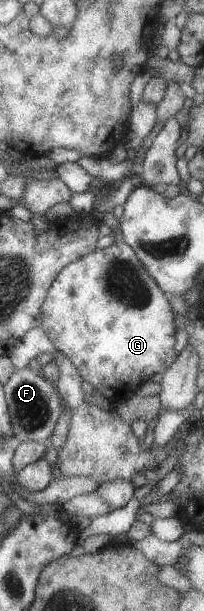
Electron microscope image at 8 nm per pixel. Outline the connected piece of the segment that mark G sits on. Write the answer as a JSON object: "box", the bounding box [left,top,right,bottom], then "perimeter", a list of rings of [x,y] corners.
{"box":[40,241,175,402],"perimeter":[[[114,241],[105,249],[95,250],[68,263],[57,275],[40,307],[41,325],[48,340],[78,371],[80,378],[98,394],[108,394],[116,402],[130,398],[156,373],[175,361],[174,314],[168,297],[146,272],[134,251],[123,241]]]}

